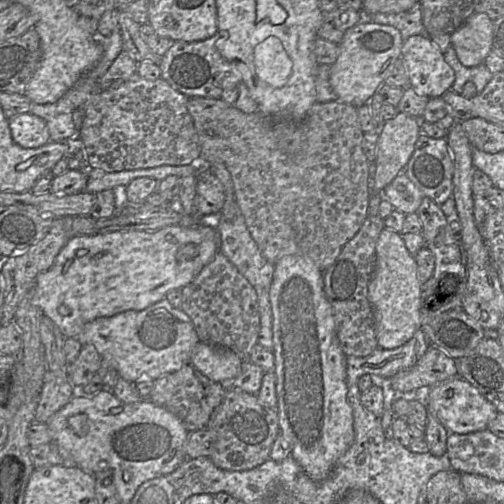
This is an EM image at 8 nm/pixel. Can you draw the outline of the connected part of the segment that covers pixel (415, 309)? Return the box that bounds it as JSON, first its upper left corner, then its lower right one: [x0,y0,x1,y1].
[368,229,420,349]

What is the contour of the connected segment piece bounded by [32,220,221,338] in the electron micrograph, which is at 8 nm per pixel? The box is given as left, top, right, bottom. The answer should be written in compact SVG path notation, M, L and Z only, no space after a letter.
M202 223L194 226L169 225L157 231L129 231L112 232L100 235L72 237L68 243L61 249L57 255L54 264L47 270L39 273L35 278L35 294L32 298L32 304L38 307L42 314L49 317L59 328L65 338L76 338L84 326L100 317L111 317L126 311L142 311L155 303L166 298L166 294L173 289L182 289L199 274L205 265L207 265L217 253L221 253L220 236L216 229L208 223Z

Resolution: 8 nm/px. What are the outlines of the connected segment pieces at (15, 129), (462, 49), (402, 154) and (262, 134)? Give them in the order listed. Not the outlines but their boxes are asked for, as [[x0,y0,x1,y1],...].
[[9,113,50,148],[450,12,493,67],[371,112,421,195],[187,97,370,271]]

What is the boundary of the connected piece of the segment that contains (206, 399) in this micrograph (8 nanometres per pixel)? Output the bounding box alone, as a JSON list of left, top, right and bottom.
[148,360,227,432]

